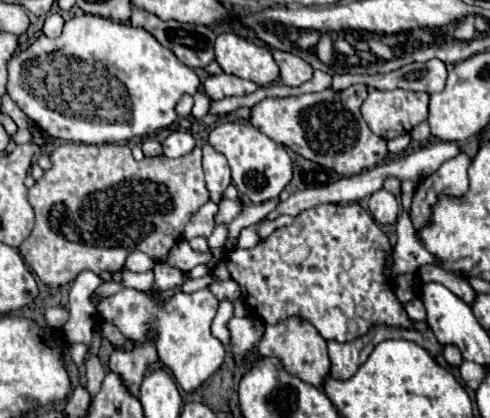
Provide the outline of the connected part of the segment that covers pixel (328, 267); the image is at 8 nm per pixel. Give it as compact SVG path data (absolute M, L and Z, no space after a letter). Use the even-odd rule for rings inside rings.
M320 204L320 206L314 206L314 208L308 208L304 212L300 212L294 222L290 226L282 226L282 228L276 228L268 238L260 240L258 246L254 246L252 250L240 250L240 248L232 248L224 254L224 262L232 274L232 280L236 280L244 290L246 290L246 304L250 304L250 308L254 310L254 314L264 322L264 324L278 324L280 320L286 320L290 316L300 316L304 320L308 320L310 324L316 326L316 330L326 338L326 340L338 340L338 342L344 342L344 340L354 340L358 338L360 334L366 334L372 324L390 324L390 326L402 326L402 328L412 328L410 326L410 318L408 314L404 312L404 306L400 304L400 300L396 298L394 294L394 288L390 286L392 280L384 276L384 268L386 268L386 260L392 252L392 246L388 242L388 236L376 226L376 222L372 220L372 216L360 206L360 204ZM360 308L366 308L368 314L372 318L364 318L364 312L360 312Z

